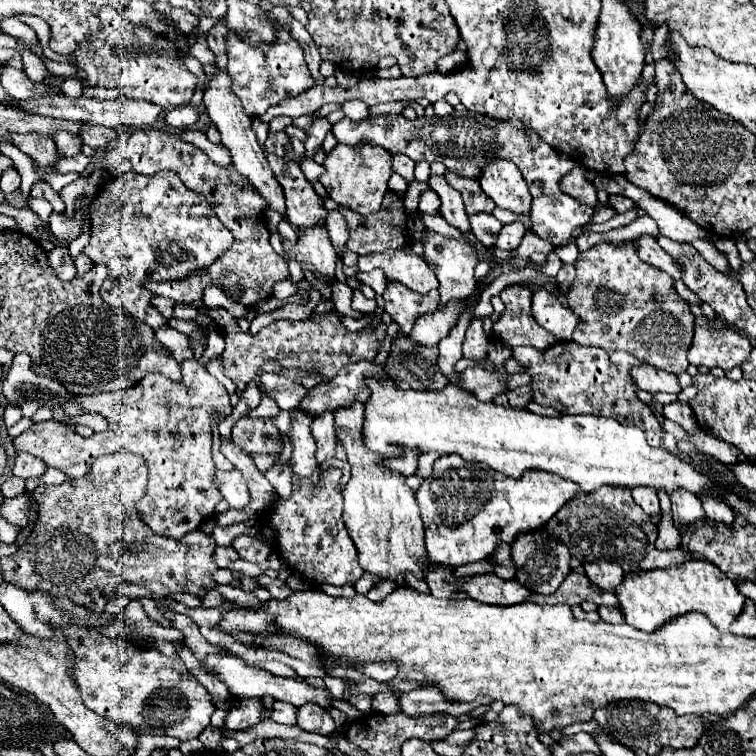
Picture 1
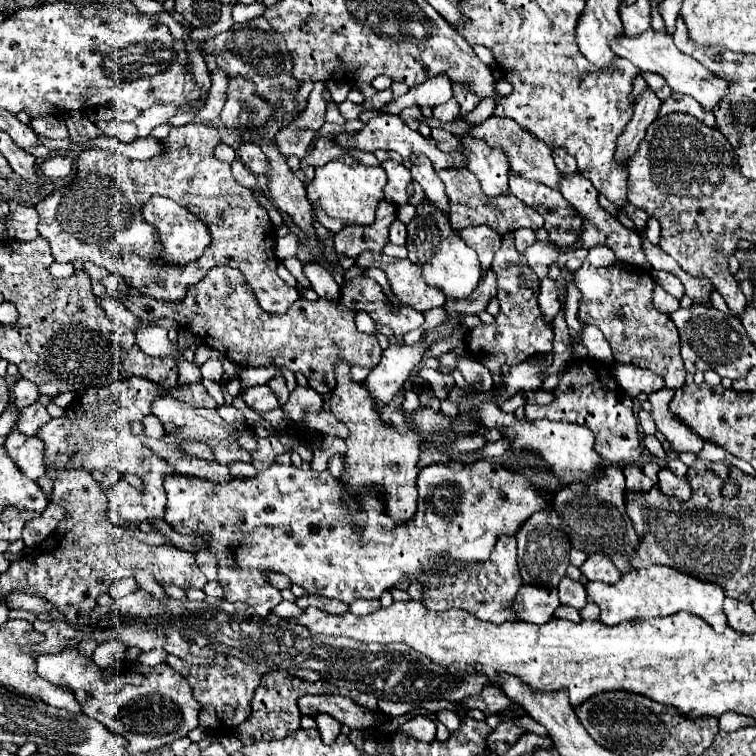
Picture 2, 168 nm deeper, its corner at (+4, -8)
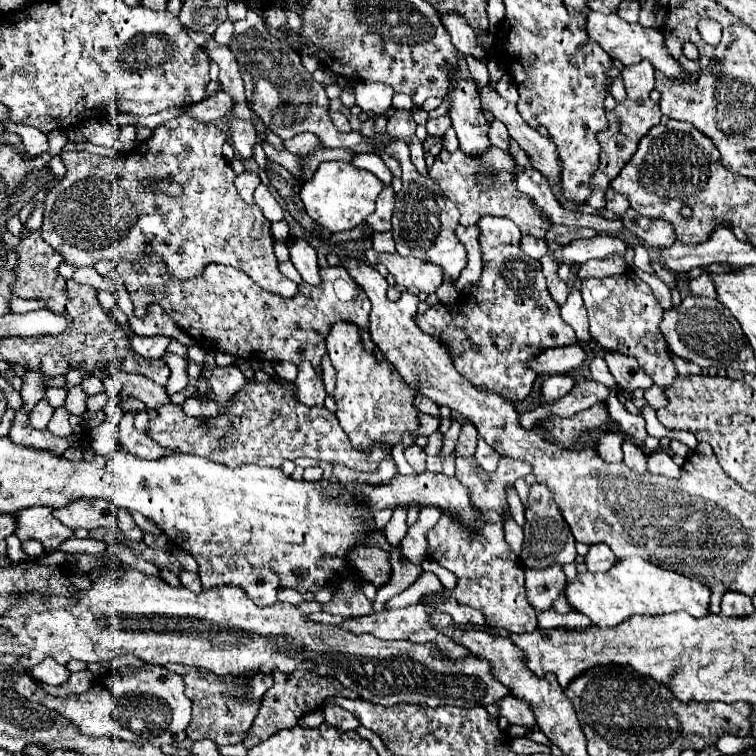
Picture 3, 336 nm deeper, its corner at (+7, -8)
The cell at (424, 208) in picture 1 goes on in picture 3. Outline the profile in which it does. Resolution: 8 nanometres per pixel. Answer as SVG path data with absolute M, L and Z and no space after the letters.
M357 154L353 158L353 166L357 168L365 168L369 172L373 172L385 186L391 186L391 180L393 180L393 174L391 170L385 166L383 158L379 154Z

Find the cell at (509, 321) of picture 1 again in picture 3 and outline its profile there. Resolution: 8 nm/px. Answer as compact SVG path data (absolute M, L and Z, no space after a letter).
M485 216L481 218L481 246L483 246L483 274L481 282L475 284L471 290L469 300L461 300L455 308L437 304L435 308L429 308L423 316L417 316L417 326L427 332L429 336L437 338L439 342L447 344L453 354L453 364L455 368L479 390L491 390L505 400L523 400L529 392L531 386L537 378L533 370L527 368L527 362L533 356L539 356L547 348L555 346L569 346L575 344L575 332L569 324L559 314L559 306L553 304L545 278L541 274L541 264L539 260L533 260L529 256L521 256L519 250L519 240L521 240L521 230L507 218L493 218Z

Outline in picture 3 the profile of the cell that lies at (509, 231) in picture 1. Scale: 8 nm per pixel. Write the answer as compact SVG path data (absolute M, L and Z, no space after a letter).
M523 236L519 248L521 248L521 252L523 252L525 256L531 256L531 258L535 258L535 260L539 260L541 256L547 254L547 244L545 244L545 240L537 240L537 238L533 238L533 236Z

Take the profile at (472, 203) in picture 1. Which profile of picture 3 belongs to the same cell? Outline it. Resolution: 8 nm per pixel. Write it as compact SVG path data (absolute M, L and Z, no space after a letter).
M495 146L493 152L489 152L489 156L481 156L481 160L473 160L473 156L465 156L461 150L441 150L441 154L435 158L435 164L429 170L429 178L437 182L443 196L447 196L459 208L459 222L463 226L477 224L483 216L504 217L512 219L523 232L523 236L545 238L551 222L541 218L539 212L533 212L532 198L516 189L511 172L511 156Z

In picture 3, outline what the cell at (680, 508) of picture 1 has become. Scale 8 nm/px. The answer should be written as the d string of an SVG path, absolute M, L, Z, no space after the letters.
M661 448L649 456L647 468L649 468L651 474L661 474L661 476L667 476L667 478L677 478L677 476L679 476L679 470L681 470L681 468L673 462L671 454L661 452Z

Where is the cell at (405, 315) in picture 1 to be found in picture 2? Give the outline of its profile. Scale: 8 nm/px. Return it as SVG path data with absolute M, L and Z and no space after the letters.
M218 266L212 268L204 280L188 286L186 298L182 302L160 302L150 296L138 294L136 288L126 288L126 308L140 320L158 320L158 318L174 318L182 330L190 330L198 342L216 348L228 360L232 360L240 368L258 368L258 366L284 366L292 372L302 372L308 378L308 384L320 392L330 393L336 386L334 364L338 358L346 358L346 362L356 366L372 368L380 362L382 348L374 334L364 334L354 324L354 314L360 310L368 312L368 316L382 324L390 326L396 332L396 338L414 328L420 328L424 322L422 312L408 306L392 306L380 284L366 274L358 274L352 280L344 280L340 288L340 300L316 300L310 302L306 298L296 300L288 308L286 314L268 314L260 308L250 284L244 280L244 274L236 268Z

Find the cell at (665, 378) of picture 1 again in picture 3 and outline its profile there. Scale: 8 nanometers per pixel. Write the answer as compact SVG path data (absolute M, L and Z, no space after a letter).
M605 352L603 354L609 372L613 374L617 388L621 392L633 392L637 388L647 390L653 386L653 380L641 370L641 366L637 364L637 360L625 356L625 354L617 354L617 352Z

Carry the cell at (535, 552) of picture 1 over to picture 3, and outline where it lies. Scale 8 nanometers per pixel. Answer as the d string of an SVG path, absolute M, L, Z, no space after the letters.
M533 484L529 486L529 498L525 506L525 524L523 524L523 546L519 560L523 568L531 570L543 570L553 564L569 564L575 560L575 538L569 532L569 524L565 524L563 516L557 512L557 504L553 504L553 496L549 496L549 490L545 484Z

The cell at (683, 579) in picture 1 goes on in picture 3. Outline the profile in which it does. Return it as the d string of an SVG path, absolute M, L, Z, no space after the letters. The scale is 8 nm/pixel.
M627 558L617 562L607 574L577 574L577 578L567 584L565 596L569 604L589 616L595 626L617 626L633 614L667 614L685 610L695 618L703 618L709 614L711 590L697 580L649 564L643 558Z

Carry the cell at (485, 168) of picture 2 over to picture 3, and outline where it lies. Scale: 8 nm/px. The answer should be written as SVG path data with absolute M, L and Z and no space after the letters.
M473 80L457 82L449 116L457 132L461 152L469 156L483 156L493 146L487 134L489 122L483 114L477 86Z

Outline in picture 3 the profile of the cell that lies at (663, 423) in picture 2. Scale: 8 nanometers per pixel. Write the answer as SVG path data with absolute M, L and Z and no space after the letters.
M653 384L649 390L645 390L645 400L647 400L647 404L649 404L653 410L665 408L667 402L669 402L667 396L665 396L665 392L663 392L663 388L657 386L657 384Z

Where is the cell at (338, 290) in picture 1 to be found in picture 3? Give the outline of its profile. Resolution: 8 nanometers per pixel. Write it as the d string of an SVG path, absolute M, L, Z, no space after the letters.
M295 240L295 244L289 248L289 254L291 254L291 262L297 268L297 272L301 274L301 278L307 284L319 286L321 276L319 276L319 264L317 264L315 250L305 240Z

